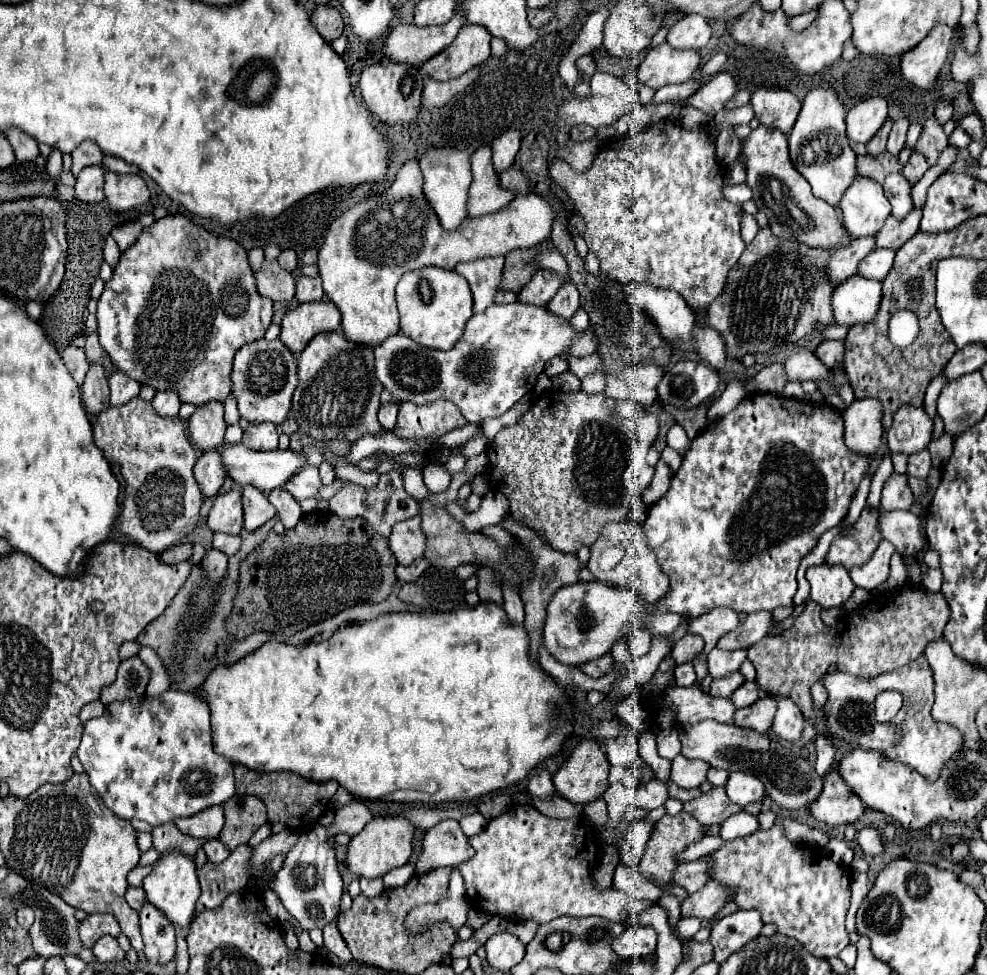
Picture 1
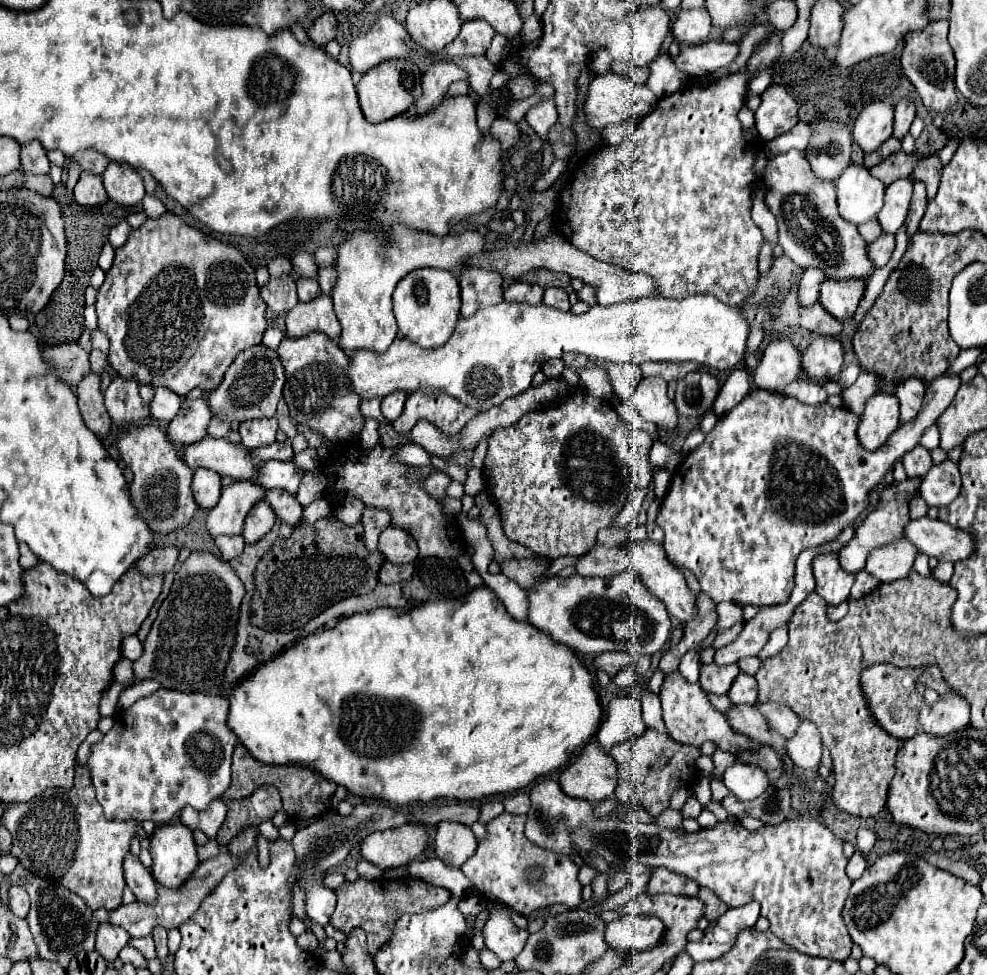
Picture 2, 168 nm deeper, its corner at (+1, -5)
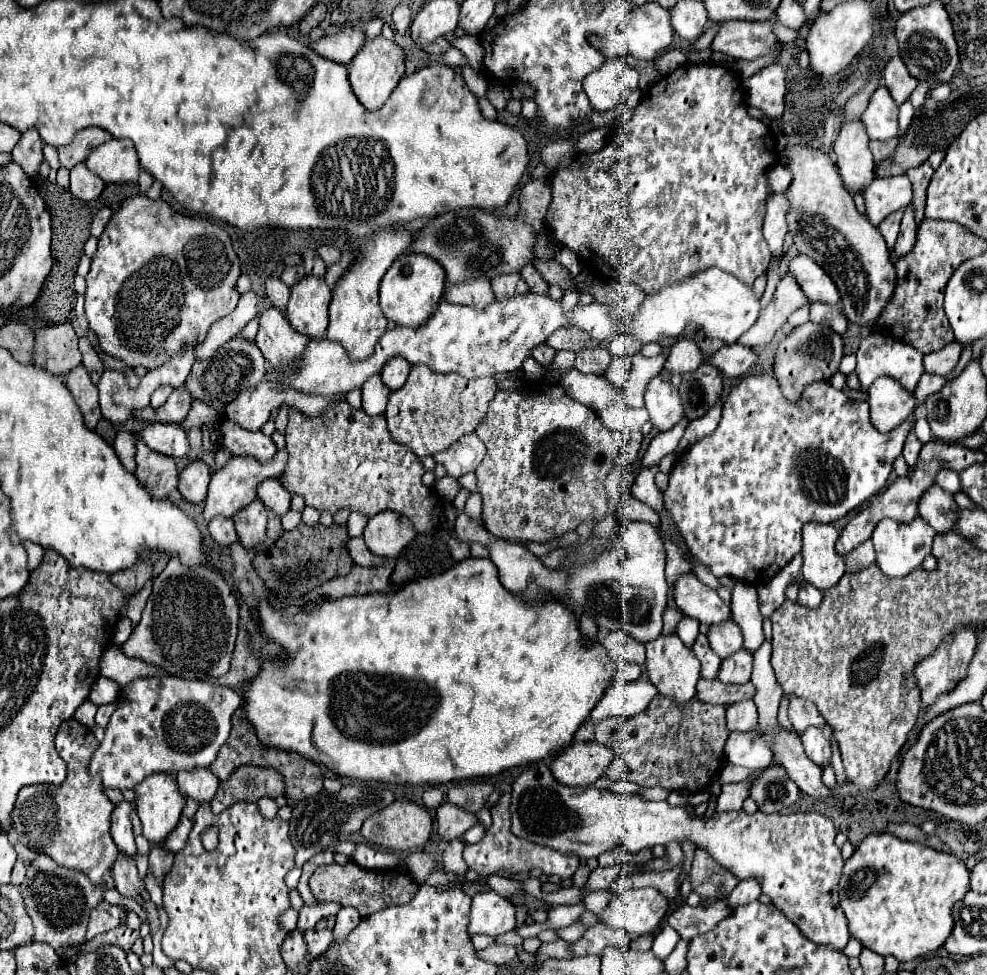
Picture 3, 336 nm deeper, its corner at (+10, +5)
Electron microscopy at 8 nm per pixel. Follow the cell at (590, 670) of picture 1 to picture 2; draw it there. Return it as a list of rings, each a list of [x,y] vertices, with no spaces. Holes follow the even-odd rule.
[[[612,651],[612,653],[596,655],[596,659],[594,659],[594,669],[596,669],[596,671],[600,669],[600,671],[608,673],[610,677],[614,677],[614,675],[618,673],[618,669],[622,669],[622,667],[626,667],[626,665],[630,665],[630,663],[632,663],[632,655]]]

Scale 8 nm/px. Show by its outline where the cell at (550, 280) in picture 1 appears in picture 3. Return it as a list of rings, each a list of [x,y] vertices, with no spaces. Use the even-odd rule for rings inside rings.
[[[519,273],[497,275],[497,277],[491,279],[491,285],[493,285],[493,291],[495,291],[495,299],[517,297],[517,295],[525,295],[529,291]]]

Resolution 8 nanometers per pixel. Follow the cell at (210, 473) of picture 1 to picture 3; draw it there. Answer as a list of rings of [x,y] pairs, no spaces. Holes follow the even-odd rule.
[[[191,461],[179,473],[179,491],[189,503],[201,503],[207,495],[211,473],[203,461]]]

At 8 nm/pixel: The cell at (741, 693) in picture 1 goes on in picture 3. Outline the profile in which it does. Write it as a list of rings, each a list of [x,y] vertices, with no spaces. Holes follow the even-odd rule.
[[[741,649],[723,659],[717,679],[723,683],[741,685],[751,679],[751,671],[753,671],[753,653],[749,653],[747,649]]]

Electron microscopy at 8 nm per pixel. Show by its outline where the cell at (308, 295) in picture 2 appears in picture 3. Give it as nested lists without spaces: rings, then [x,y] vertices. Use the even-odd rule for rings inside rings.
[[[293,265],[293,267],[285,267],[285,271],[281,273],[281,281],[289,287],[293,287],[299,279],[305,277],[305,267],[303,265]]]

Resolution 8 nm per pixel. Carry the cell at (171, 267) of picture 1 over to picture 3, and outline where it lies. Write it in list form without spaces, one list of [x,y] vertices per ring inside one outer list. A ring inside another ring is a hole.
[[[137,195],[121,203],[99,237],[99,247],[87,273],[85,315],[107,355],[131,367],[143,365],[145,369],[155,369],[185,345],[199,345],[209,327],[235,309],[239,301],[235,289],[239,273],[239,259],[225,229],[207,219],[181,215],[163,199],[153,201],[145,195]]]

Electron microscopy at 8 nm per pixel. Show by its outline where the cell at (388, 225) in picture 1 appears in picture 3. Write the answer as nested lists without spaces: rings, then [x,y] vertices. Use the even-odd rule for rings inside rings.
[[[389,227],[385,231],[377,231],[373,239],[367,239],[361,243],[361,253],[357,257],[357,263],[339,279],[333,301],[329,305],[329,327],[327,327],[327,339],[337,341],[345,347],[349,359],[361,361],[373,355],[377,341],[387,331],[387,319],[379,307],[379,283],[385,271],[391,267],[391,263],[411,245],[413,233],[405,229]]]

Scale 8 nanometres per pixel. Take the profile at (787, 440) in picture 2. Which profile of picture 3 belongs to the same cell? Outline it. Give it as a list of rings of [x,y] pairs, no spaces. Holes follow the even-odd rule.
[[[751,375],[751,377],[745,377],[741,383],[737,383],[731,389],[731,393],[727,395],[727,399],[723,403],[723,417],[721,417],[719,427],[709,437],[703,437],[701,441],[697,441],[685,455],[681,455],[677,459],[673,471],[669,473],[669,489],[663,493],[665,505],[667,505],[669,513],[673,515],[681,535],[685,537],[691,553],[697,559],[701,559],[703,563],[707,563],[717,577],[727,575],[733,579],[761,585],[761,583],[767,583],[773,575],[777,575],[785,567],[785,563],[789,563],[801,551],[801,527],[803,527],[803,523],[807,523],[807,521],[835,523],[837,519],[841,519],[843,515],[847,515],[849,511],[853,511],[855,507],[859,507],[863,501],[867,501],[871,495],[875,495],[879,489],[885,487],[885,483],[893,471],[893,461],[903,451],[903,443],[905,443],[905,437],[907,437],[911,425],[913,425],[913,419],[905,421],[895,431],[877,433],[877,429],[870,422],[869,405],[865,401],[849,403],[849,397],[843,391],[833,389],[829,383],[811,383],[809,387],[805,387],[803,397],[797,403],[789,403],[781,395],[781,389],[779,389],[775,377]]]

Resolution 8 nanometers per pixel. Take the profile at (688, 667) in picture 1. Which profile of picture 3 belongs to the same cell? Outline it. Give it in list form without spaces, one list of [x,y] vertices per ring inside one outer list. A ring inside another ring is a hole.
[[[683,615],[683,619],[677,625],[677,635],[681,637],[681,641],[687,647],[691,647],[693,641],[695,641],[695,637],[699,635],[699,623],[697,623],[697,619],[687,619],[687,615]]]

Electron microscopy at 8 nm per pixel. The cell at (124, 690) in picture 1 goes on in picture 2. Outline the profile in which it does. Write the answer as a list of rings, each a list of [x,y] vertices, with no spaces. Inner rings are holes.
[[[194,551],[180,567],[170,595],[164,599],[158,617],[152,625],[152,631],[148,639],[144,641],[144,655],[134,661],[134,679],[128,685],[110,685],[100,701],[100,715],[108,717],[116,713],[118,707],[118,697],[122,695],[124,689],[130,685],[154,679],[162,687],[168,689],[178,689],[178,691],[196,691],[196,693],[208,693],[212,687],[218,687],[224,677],[224,667],[228,663],[228,655],[234,645],[234,635],[236,635],[236,619],[238,619],[238,607],[244,597],[244,585],[236,571],[226,563],[224,559],[218,559],[216,555],[208,551]]]

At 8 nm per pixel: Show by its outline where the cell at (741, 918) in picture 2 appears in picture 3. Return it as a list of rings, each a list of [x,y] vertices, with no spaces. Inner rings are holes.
[[[747,879],[747,881],[739,881],[739,885],[731,891],[727,901],[731,907],[739,907],[739,905],[747,905],[751,901],[757,901],[759,895],[761,895],[761,887],[757,885],[757,881]]]

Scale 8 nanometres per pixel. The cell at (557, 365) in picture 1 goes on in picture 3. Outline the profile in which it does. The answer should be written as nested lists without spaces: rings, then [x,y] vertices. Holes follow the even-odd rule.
[[[537,345],[537,347],[533,349],[533,359],[535,359],[537,363],[541,363],[543,367],[549,367],[551,361],[553,361],[553,357],[555,357],[555,351],[553,351],[549,345]]]

